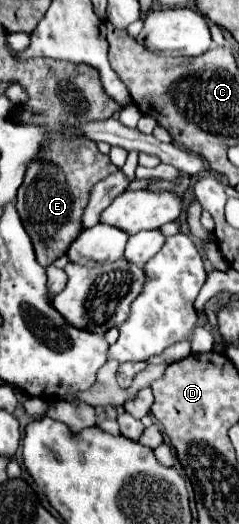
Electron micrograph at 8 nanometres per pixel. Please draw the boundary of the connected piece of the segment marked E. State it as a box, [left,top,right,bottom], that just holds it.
[18,135,118,267]

